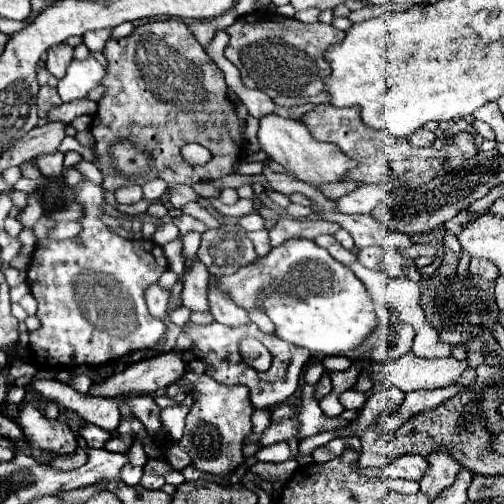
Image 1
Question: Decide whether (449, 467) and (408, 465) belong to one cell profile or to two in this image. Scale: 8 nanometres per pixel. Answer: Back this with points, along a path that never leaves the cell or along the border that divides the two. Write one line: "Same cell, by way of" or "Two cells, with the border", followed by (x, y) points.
Two cells, with the border (419, 481), (421, 480), (421, 478), (423, 478), (428, 468), (426, 457)

